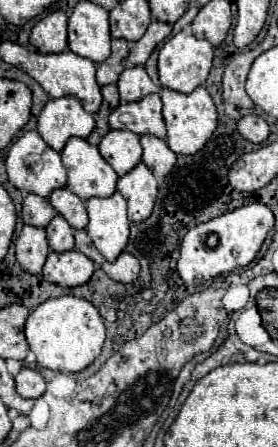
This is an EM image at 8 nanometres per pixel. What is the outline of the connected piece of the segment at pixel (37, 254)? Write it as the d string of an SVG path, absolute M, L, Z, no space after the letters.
M24 226L24 230L16 240L16 260L20 262L20 266L30 274L40 274L48 254L50 248L44 228Z

